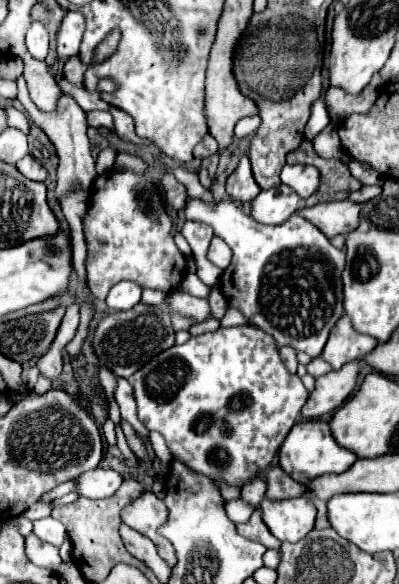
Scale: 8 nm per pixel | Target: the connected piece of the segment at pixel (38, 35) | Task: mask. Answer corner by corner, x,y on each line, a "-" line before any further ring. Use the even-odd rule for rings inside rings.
34,23
26,33
26,47
34,59
46,59
48,47
48,31
42,23

